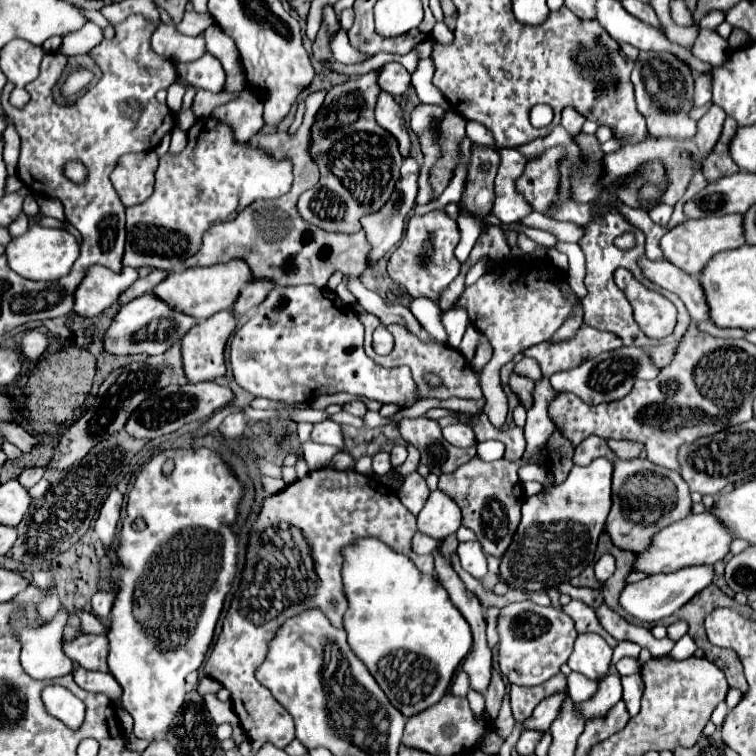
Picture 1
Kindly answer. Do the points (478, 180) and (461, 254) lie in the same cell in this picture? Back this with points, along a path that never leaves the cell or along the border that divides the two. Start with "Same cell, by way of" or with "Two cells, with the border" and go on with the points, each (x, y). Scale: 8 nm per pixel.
Two cells, with the border (460, 205), (465, 206), (466, 212), (469, 212), (471, 215), (474, 215), (474, 218), (478, 218), (479, 221), (483, 221)

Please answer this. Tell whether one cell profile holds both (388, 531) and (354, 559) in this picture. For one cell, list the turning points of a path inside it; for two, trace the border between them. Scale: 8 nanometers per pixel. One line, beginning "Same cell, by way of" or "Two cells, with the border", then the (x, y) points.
Two cells, with the border (344, 585), (342, 568), (345, 556), (343, 551), (345, 547), (353, 546), (356, 540), (374, 537), (391, 546), (393, 551), (404, 555)

